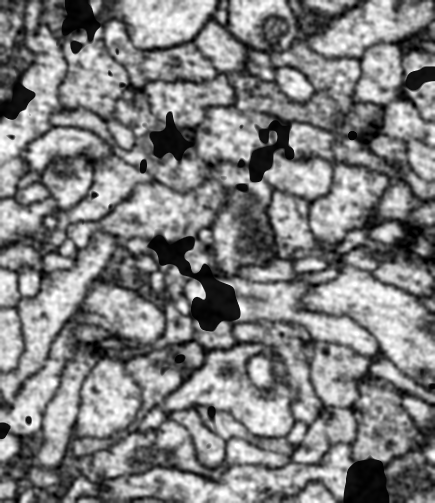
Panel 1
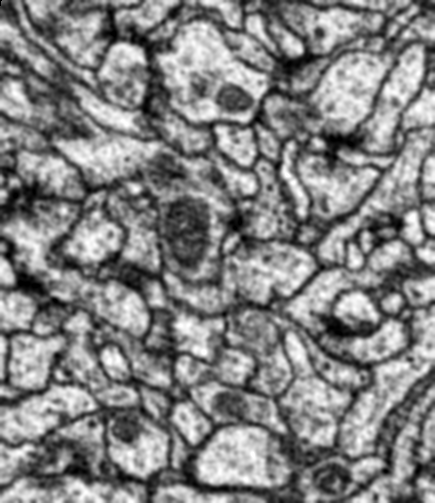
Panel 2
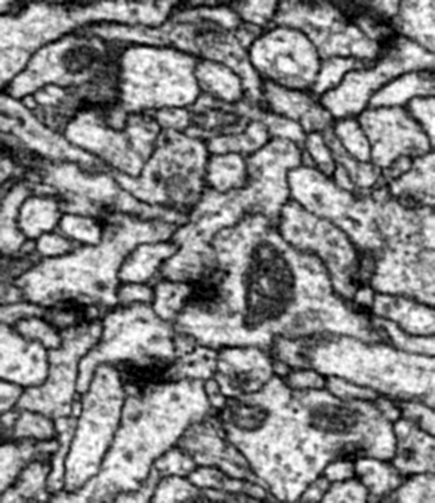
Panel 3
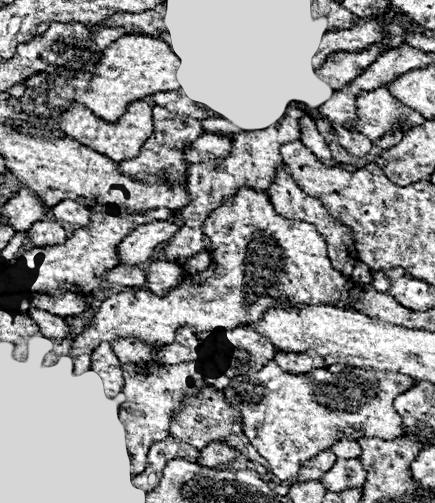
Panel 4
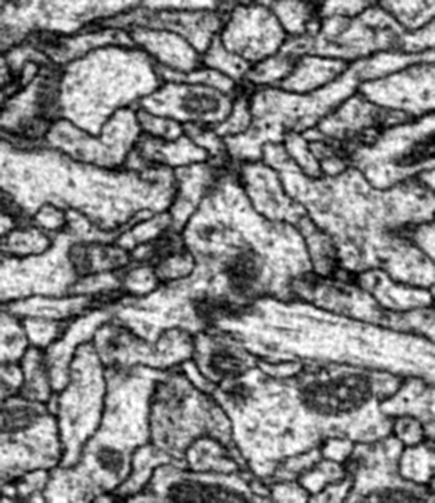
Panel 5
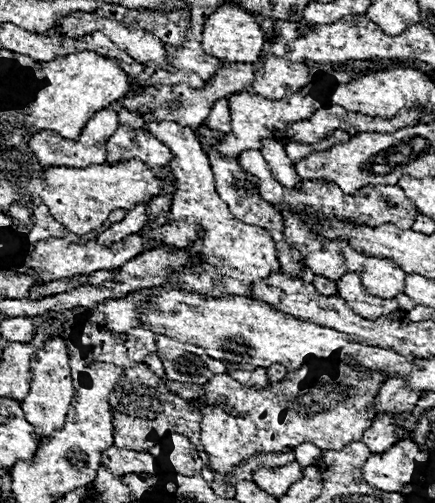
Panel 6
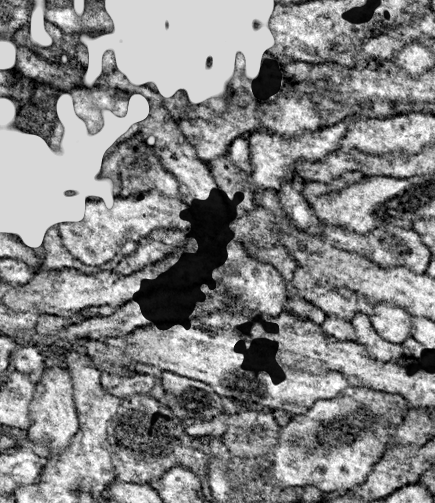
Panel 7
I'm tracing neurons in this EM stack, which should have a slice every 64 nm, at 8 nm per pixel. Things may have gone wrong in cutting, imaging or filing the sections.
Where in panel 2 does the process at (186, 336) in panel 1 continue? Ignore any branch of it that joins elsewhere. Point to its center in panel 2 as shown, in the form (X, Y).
(270, 147)

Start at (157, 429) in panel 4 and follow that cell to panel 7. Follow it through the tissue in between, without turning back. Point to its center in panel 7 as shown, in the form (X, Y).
(69, 485)

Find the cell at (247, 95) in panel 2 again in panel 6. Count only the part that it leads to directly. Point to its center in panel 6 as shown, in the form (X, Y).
(327, 405)

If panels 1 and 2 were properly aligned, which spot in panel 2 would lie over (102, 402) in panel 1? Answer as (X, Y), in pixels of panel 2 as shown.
(359, 87)

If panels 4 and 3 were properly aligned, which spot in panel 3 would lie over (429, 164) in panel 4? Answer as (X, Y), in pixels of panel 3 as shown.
(434, 190)

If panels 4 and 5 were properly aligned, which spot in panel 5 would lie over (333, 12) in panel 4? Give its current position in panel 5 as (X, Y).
(313, 15)

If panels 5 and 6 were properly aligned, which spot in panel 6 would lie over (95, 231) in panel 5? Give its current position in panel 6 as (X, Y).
(69, 231)

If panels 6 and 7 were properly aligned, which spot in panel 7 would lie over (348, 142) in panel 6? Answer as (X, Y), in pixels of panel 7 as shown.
(365, 186)

